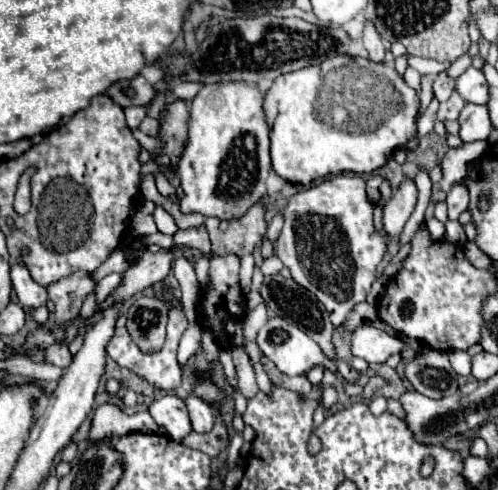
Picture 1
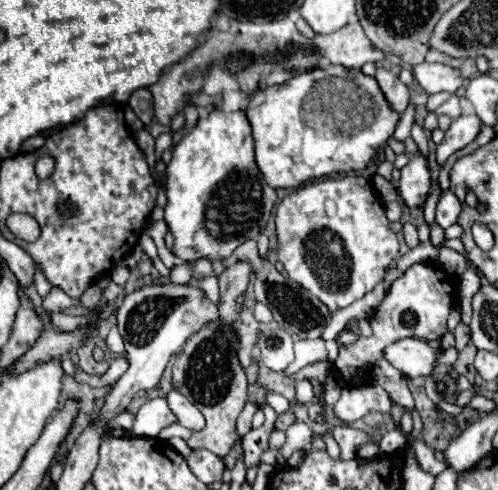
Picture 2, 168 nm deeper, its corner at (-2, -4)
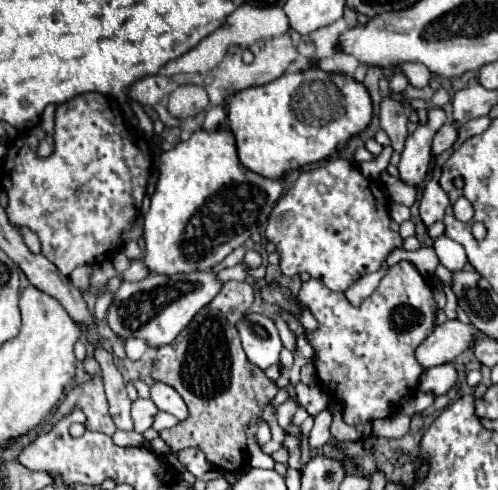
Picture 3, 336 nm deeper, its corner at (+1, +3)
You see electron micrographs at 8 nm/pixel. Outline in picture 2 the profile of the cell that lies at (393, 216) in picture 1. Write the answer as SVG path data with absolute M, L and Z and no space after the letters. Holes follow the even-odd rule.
M416 151L410 161L402 167L398 193L408 207L420 207L430 193L430 169L428 159Z

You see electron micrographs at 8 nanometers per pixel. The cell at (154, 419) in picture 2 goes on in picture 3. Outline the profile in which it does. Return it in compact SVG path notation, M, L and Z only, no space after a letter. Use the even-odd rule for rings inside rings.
M137 398L133 402L133 408L131 408L131 416L133 416L133 422L135 422L135 432L145 432L147 428L151 428L153 420L155 420L155 414L159 412L159 408L153 404L153 400L143 400L143 398Z

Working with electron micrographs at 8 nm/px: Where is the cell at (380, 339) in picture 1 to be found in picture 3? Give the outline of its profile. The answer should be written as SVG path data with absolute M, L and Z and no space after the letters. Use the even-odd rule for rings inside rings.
M447 320L445 324L435 326L433 334L429 334L415 348L415 358L425 370L449 364L469 348L475 334L481 336L481 332L477 332L469 324L461 324L459 320Z

